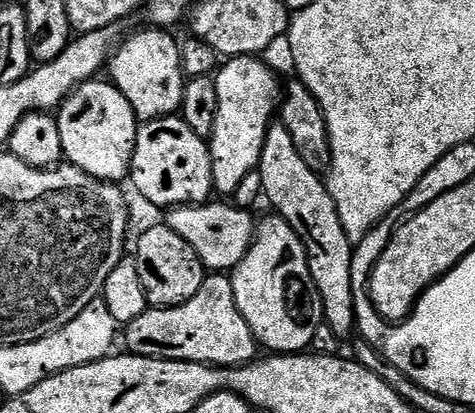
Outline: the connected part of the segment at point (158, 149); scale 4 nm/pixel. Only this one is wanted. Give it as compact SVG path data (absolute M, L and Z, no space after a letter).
M175 115L173 117L161 117L155 121L145 122L139 128L136 135L136 147L134 148L134 154L132 155L132 163L130 164L130 175L128 178L129 184L134 184L134 189L147 201L150 205L166 205L165 207L177 207L179 205L205 205L211 200L210 193L215 192L214 176L212 175L212 159L210 158L210 146L207 138L201 137L198 132L192 127L188 127L186 120L181 115Z

